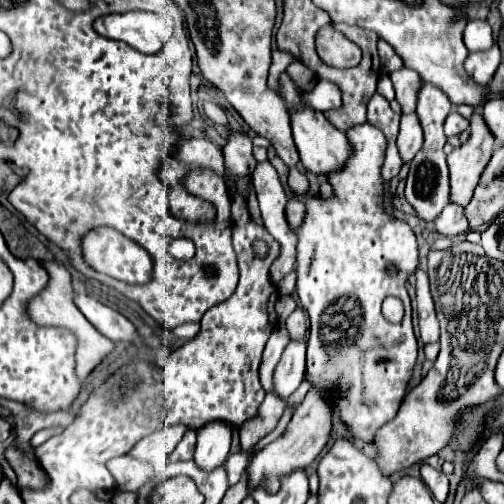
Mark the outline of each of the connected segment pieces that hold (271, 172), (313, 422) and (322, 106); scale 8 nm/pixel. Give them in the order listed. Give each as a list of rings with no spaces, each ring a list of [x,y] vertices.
[[[261,162],[257,164],[253,176],[251,176],[251,182],[253,182],[253,188],[255,188],[255,194],[259,198],[259,206],[261,206],[261,216],[263,216],[263,224],[267,226],[267,232],[281,244],[281,252],[279,256],[273,260],[271,264],[271,282],[277,284],[285,274],[289,274],[293,268],[295,268],[295,256],[297,256],[297,232],[291,230],[287,218],[285,218],[285,204],[287,204],[287,196],[285,196],[285,190],[279,182],[279,176],[275,172],[275,168],[269,164],[269,162]]]
[[[311,388],[305,402],[301,404],[301,408],[293,414],[287,430],[281,434],[281,438],[273,440],[271,444],[267,444],[263,450],[259,450],[249,466],[247,466],[247,478],[249,478],[249,490],[255,490],[259,486],[263,486],[267,490],[267,494],[275,494],[281,486],[281,478],[295,472],[295,470],[301,470],[301,468],[307,468],[315,458],[317,454],[323,450],[323,446],[327,444],[329,440],[329,434],[331,434],[331,424],[333,424],[333,412],[331,412],[331,406],[327,406],[323,402],[323,392],[321,390],[315,390]]]
[[[329,80],[317,82],[315,90],[305,94],[305,102],[307,102],[313,110],[321,110],[321,112],[339,108],[339,106],[343,104],[343,102],[341,102],[341,90],[339,90],[339,86],[333,84],[333,82],[329,82]]]

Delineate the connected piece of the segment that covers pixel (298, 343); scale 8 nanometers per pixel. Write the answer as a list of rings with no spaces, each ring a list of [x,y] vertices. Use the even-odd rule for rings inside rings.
[[[305,338],[301,340],[291,340],[281,356],[281,362],[275,370],[275,392],[287,400],[289,394],[293,394],[301,380],[303,380],[303,370],[305,370]]]

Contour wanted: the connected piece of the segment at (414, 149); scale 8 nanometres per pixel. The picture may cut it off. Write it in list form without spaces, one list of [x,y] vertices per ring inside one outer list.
[[[415,114],[401,116],[401,128],[397,136],[397,148],[399,148],[401,160],[403,162],[413,160],[413,156],[421,150],[421,144],[423,144],[423,130]]]

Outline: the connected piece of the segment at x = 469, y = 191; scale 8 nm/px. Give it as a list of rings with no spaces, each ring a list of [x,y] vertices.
[[[475,110],[471,118],[471,138],[461,146],[455,148],[447,156],[449,164],[449,184],[451,184],[451,202],[459,206],[467,206],[473,198],[473,190],[479,182],[481,172],[485,170],[487,162],[491,160],[495,138],[483,126],[483,118],[479,118],[479,110]]]

